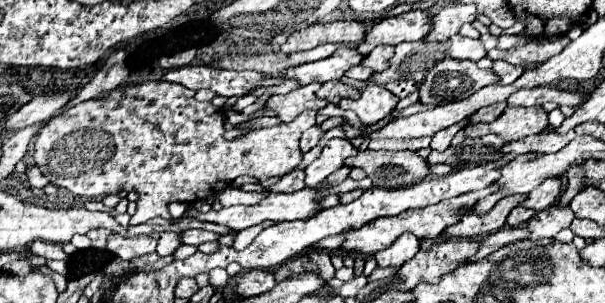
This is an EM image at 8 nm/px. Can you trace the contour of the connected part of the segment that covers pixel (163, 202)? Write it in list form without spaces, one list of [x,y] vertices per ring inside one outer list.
[[[145,81],[145,83],[139,83],[139,85],[133,85],[133,87],[127,87],[127,89],[115,89],[107,95],[103,95],[103,99],[89,99],[89,101],[83,101],[71,109],[67,109],[65,113],[61,115],[55,115],[51,117],[43,127],[41,131],[37,133],[37,139],[35,139],[35,145],[33,145],[33,159],[37,163],[37,167],[41,169],[41,173],[49,179],[49,183],[57,185],[57,187],[63,187],[67,191],[71,191],[73,195],[77,197],[105,197],[105,195],[115,195],[119,191],[137,191],[139,194],[139,203],[137,203],[137,212],[131,216],[130,225],[139,225],[139,223],[145,223],[153,217],[169,217],[169,209],[167,205],[173,203],[173,201],[197,201],[197,199],[207,199],[209,195],[225,189],[231,184],[237,177],[241,175],[253,175],[257,177],[259,181],[265,181],[269,177],[281,177],[285,173],[289,173],[291,169],[295,169],[303,155],[299,151],[299,137],[305,129],[309,129],[311,125],[315,125],[315,119],[317,119],[317,111],[305,111],[301,113],[295,121],[291,123],[281,123],[277,127],[271,127],[271,129],[257,129],[257,131],[251,131],[247,137],[239,137],[235,141],[227,141],[223,135],[225,135],[225,111],[219,109],[219,107],[213,107],[211,103],[201,103],[195,99],[195,91],[179,85],[179,83],[167,83],[167,81]]]

